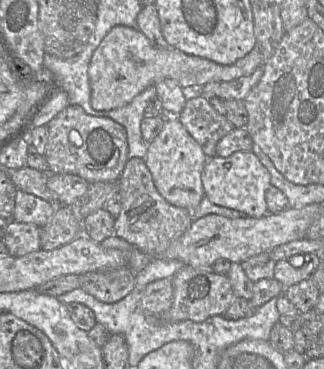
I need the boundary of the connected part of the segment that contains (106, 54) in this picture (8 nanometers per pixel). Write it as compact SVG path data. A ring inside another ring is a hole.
M117 25L103 38L90 61L91 105L97 111L124 107L146 88L164 79L174 80L189 93L209 82L226 82L249 76L261 62L262 54L257 45L234 64L222 65L176 48L158 48L137 27Z

